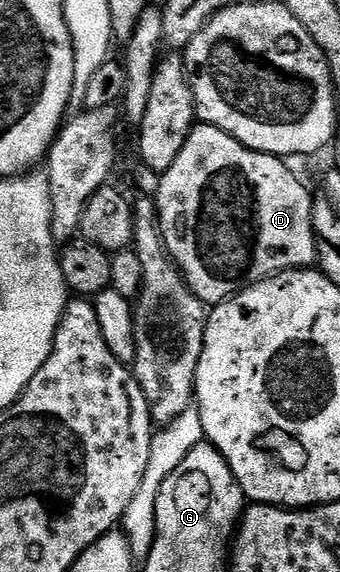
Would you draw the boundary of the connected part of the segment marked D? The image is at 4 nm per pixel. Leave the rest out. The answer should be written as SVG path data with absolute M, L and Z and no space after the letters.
M197 122L174 165L160 175L154 202L164 250L180 268L189 289L204 304L215 305L231 299L245 280L257 283L283 271L311 268L317 262L312 232L314 196L284 163L287 162L283 158L243 147L222 129Z

